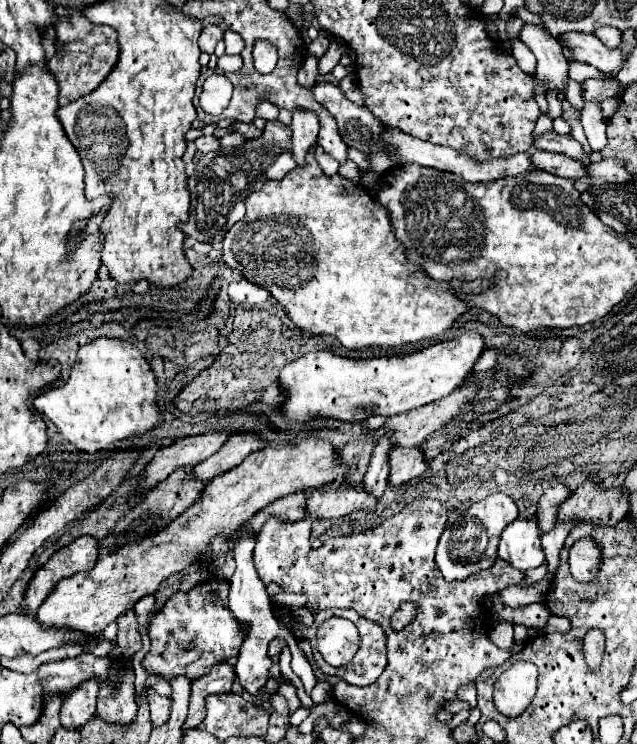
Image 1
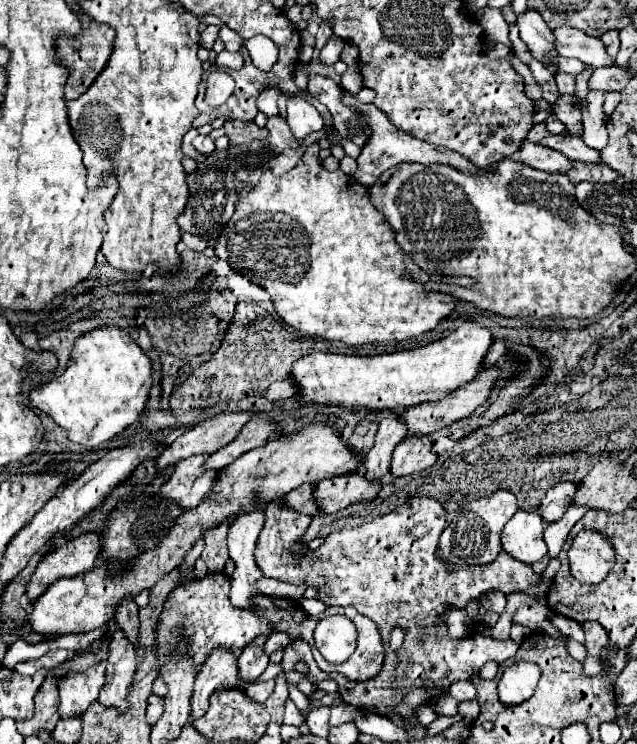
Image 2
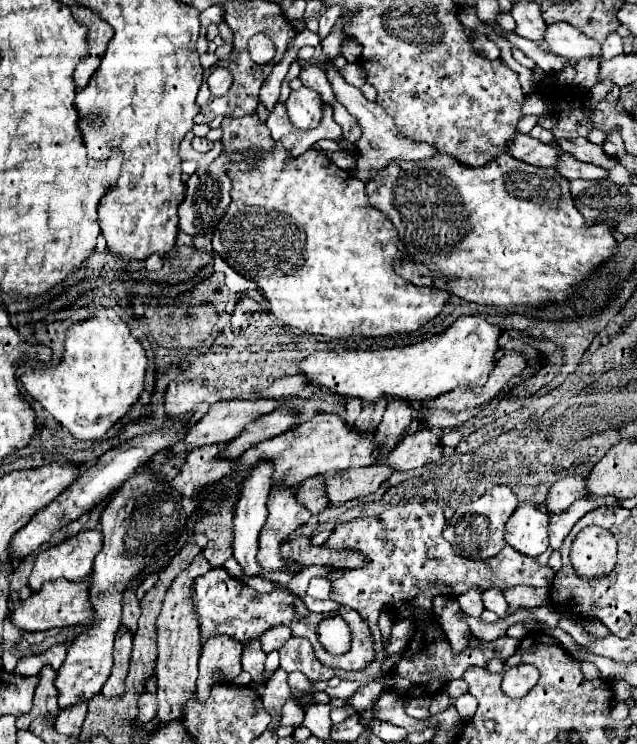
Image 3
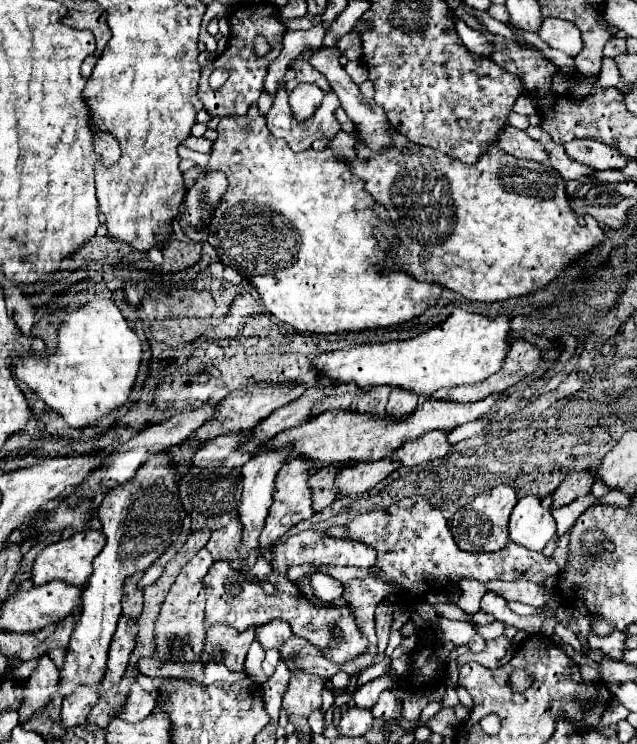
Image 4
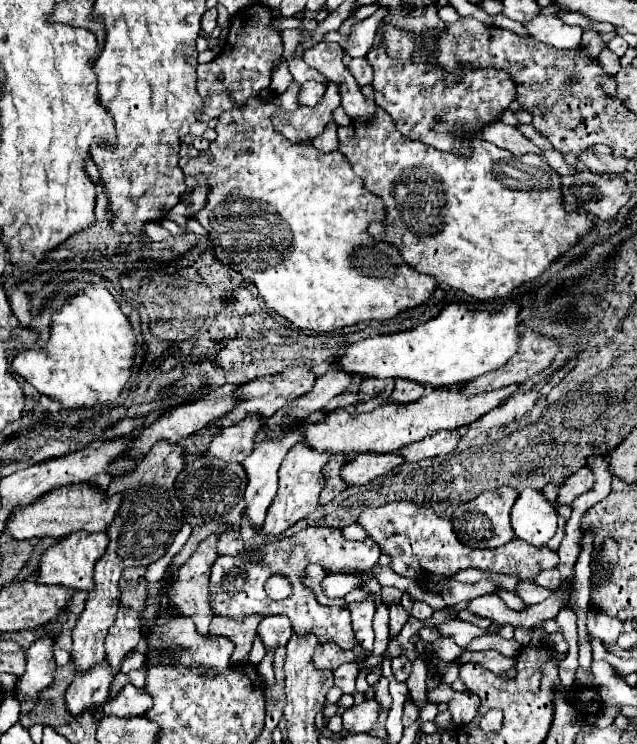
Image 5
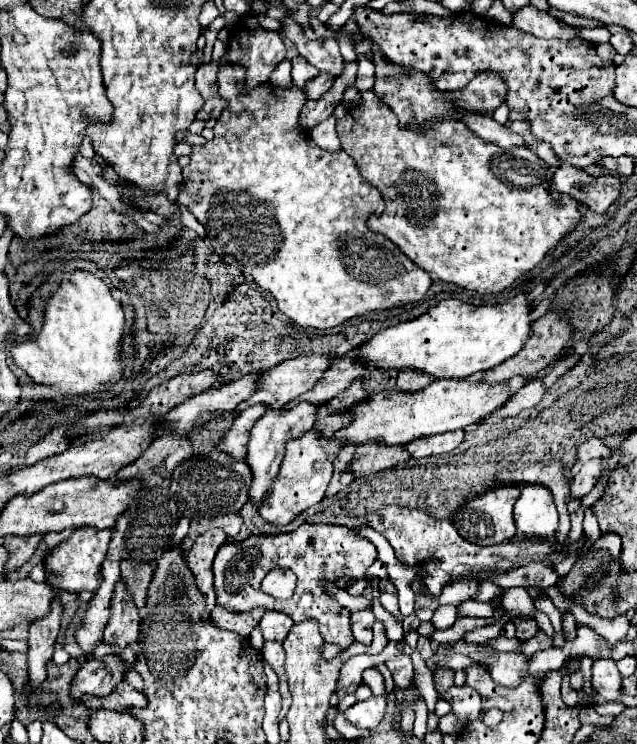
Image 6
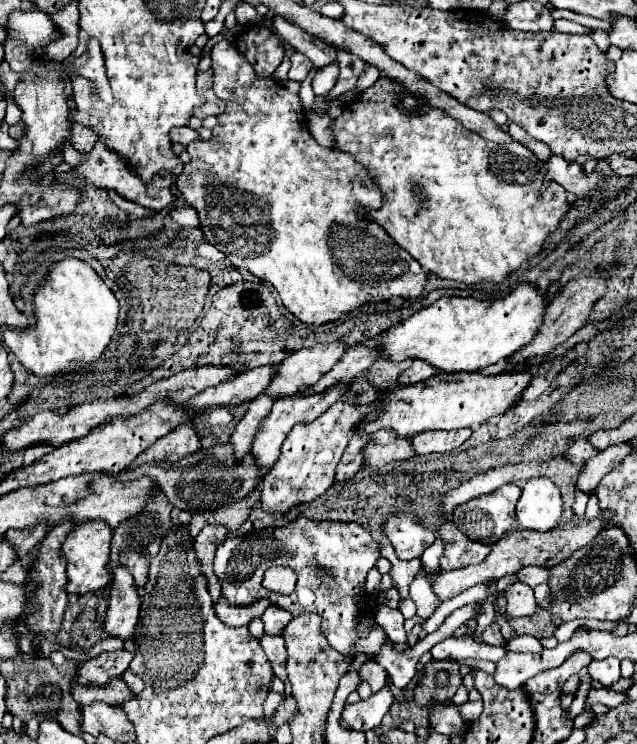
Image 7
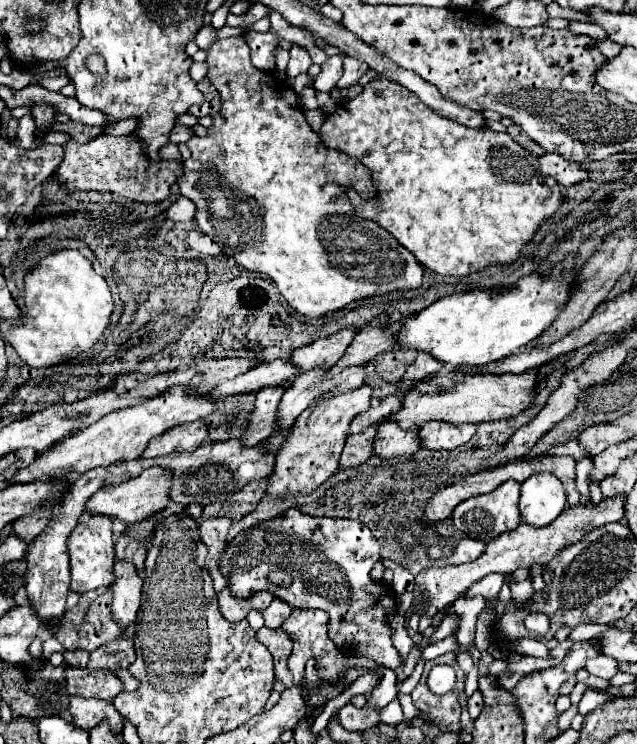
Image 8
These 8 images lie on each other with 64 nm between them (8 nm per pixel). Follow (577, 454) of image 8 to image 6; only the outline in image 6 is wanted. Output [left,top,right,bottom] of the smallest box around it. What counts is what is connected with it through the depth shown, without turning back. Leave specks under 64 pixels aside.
[576,440,612,462]

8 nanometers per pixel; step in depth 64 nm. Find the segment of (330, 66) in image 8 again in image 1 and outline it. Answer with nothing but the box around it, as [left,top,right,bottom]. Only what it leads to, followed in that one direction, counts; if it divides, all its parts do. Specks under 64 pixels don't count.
[292,108,320,164]

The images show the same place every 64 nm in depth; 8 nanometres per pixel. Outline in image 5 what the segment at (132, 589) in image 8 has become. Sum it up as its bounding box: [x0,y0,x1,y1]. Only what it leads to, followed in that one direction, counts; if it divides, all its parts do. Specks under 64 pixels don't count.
[106,604,142,672]

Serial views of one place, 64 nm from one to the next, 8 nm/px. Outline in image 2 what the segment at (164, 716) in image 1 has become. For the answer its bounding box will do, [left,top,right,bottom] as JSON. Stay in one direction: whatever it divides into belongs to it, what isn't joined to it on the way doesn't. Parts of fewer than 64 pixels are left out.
[146,696,162,724]

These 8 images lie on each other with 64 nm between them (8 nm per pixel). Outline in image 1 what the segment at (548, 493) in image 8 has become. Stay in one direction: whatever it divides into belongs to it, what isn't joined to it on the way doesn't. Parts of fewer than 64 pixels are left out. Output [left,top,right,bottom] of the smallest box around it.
[498,518,544,572]

